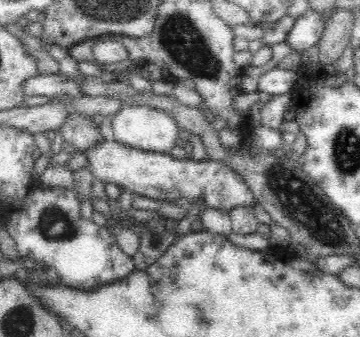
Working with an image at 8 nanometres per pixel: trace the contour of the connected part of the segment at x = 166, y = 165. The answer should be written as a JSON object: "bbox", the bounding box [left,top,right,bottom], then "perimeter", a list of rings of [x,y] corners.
{"bbox":[82,136,256,212],"perimeter":[[[112,136],[97,140],[97,144],[87,146],[87,150],[82,152],[86,159],[83,168],[87,169],[95,180],[116,184],[121,189],[151,199],[157,198],[160,202],[182,198],[187,206],[196,200],[203,200],[209,208],[226,212],[235,206],[251,207],[256,202],[251,189],[241,176],[229,165],[219,161],[207,158],[195,161],[191,158],[173,158],[169,153],[147,152],[117,142]]]}

